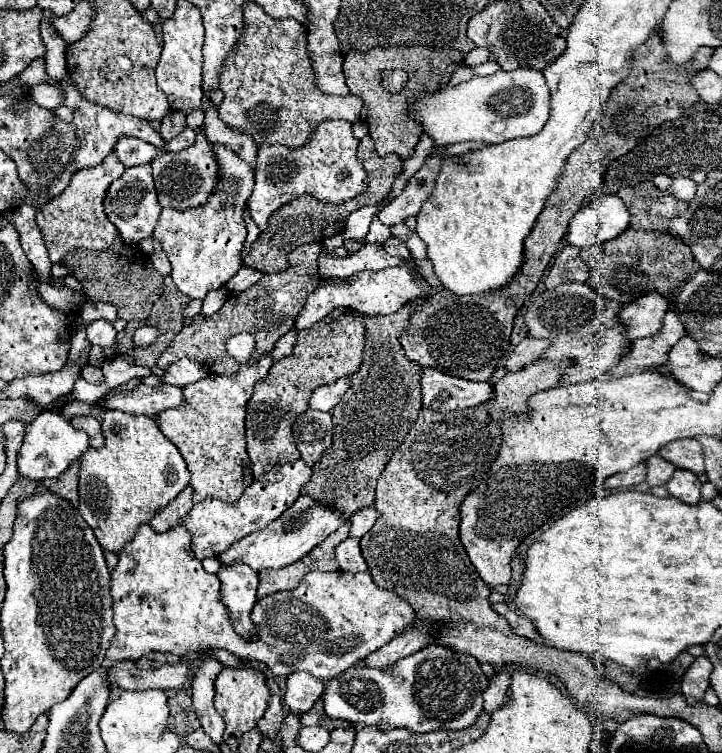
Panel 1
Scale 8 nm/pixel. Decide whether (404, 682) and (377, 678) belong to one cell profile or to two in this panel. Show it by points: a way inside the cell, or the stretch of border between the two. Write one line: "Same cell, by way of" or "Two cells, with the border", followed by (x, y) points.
Same cell, by way of (405, 685)

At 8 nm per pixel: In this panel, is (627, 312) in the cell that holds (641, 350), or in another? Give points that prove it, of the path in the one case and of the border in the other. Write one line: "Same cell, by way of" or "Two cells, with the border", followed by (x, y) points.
Two cells, with the border (632, 342), (658, 333), (662, 328), (666, 311), (671, 306)

